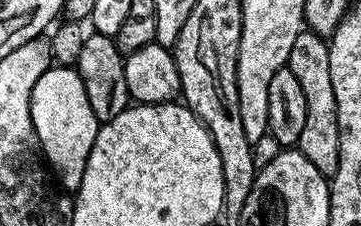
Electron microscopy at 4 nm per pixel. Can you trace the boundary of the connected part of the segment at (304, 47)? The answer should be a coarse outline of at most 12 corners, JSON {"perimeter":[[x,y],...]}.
{"perimeter":[[304,30],[289,67],[308,115],[296,145],[327,178],[340,162],[329,43]]}

